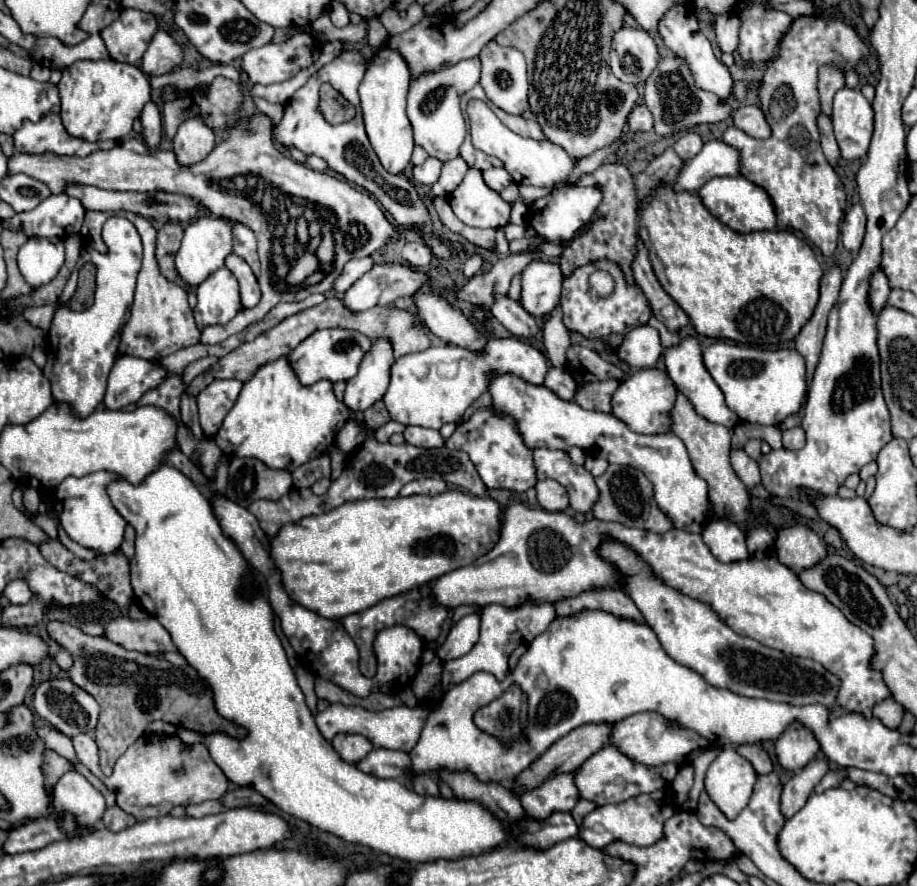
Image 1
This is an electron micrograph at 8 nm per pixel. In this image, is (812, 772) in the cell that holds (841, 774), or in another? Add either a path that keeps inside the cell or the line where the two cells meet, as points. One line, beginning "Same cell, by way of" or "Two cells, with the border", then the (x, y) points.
Two cells, with the border (814, 792), (815, 787), (821, 782), (821, 779), (823, 779), (823, 777), (825, 777), (825, 775), (830, 771), (831, 765)

